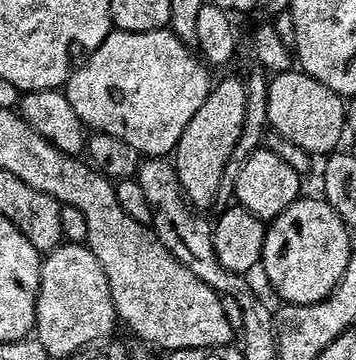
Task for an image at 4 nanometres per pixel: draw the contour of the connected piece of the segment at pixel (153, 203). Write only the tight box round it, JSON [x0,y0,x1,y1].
[136,157,248,300]

